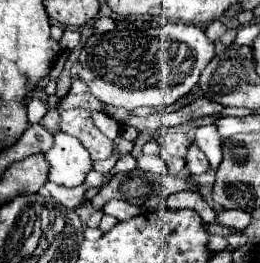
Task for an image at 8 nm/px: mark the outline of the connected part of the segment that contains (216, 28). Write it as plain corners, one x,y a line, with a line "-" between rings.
216,19
216,21
212,21
212,23
208,23
208,27
206,27
206,35
212,39
212,41
216,41
216,39
220,39
224,33
226,33
226,23
224,21
220,21
220,19

